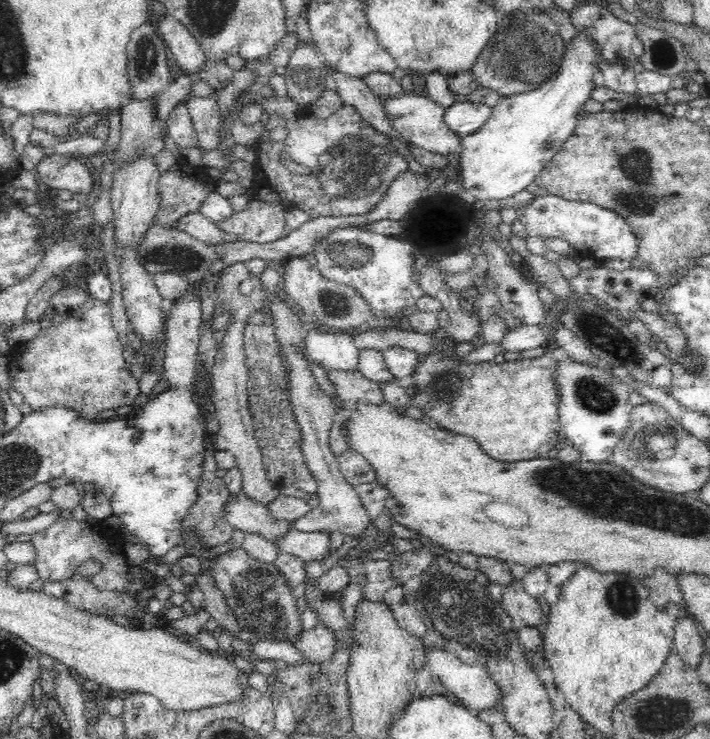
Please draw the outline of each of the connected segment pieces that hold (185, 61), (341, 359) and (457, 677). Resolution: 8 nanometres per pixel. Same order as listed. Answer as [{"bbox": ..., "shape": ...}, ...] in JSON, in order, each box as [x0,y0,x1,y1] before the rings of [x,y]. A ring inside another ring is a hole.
[{"bbox":[157,13,206,74],"shape":[[[166,13],[160,18],[157,29],[182,72],[197,74],[206,66],[205,50],[201,43],[180,21]]]},{"bbox":[304,329,359,371],"shape":[[[315,329],[306,331],[304,348],[310,359],[325,369],[358,371],[359,348],[356,348],[350,332],[318,332]]]},{"bbox":[424,648,504,714],"shape":[[[440,648],[425,650],[424,667],[430,670],[437,680],[440,678],[440,682],[452,691],[462,702],[463,706],[469,711],[473,711],[475,714],[481,713],[482,710],[490,710],[494,708],[501,708],[502,701],[504,700],[504,691],[501,689],[499,682],[494,681],[488,674],[487,668],[483,666],[477,666],[474,664],[464,664],[456,654],[450,654]]]}]

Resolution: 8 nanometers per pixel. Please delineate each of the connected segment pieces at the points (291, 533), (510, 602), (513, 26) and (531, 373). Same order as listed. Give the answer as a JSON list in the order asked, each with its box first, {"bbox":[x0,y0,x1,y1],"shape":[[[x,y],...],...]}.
[{"bbox":[274,528,332,561],"shape":[[[292,528],[274,544],[278,547],[278,554],[296,555],[303,561],[326,560],[332,554],[330,535],[322,532],[300,532]]]},{"bbox":[502,579,542,627],"shape":[[[515,579],[515,582],[503,588],[502,604],[506,613],[517,621],[518,625],[536,627],[542,624],[542,606],[526,593],[521,580]]]},{"bbox":[470,9,562,97],"shape":[[[530,9],[506,13],[470,72],[476,75],[480,86],[507,97],[546,82],[546,78],[554,74],[562,49],[562,34],[558,33],[558,26],[548,16],[548,12]]]},{"bbox":[412,328,561,462],"shape":[[[442,328],[426,335],[436,337],[436,354],[421,356],[412,372],[418,386],[412,406],[420,408],[440,429],[461,434],[474,441],[490,457],[502,462],[546,458],[561,438],[558,402],[561,402],[557,360],[548,353],[536,358],[495,363],[459,362],[452,357],[456,341]]]}]

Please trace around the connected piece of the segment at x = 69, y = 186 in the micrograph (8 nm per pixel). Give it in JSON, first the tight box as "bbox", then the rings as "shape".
{"bbox":[37,155,94,195],"shape":[[[67,155],[44,156],[37,164],[38,183],[49,191],[68,190],[73,195],[90,194],[94,188],[90,164]]]}

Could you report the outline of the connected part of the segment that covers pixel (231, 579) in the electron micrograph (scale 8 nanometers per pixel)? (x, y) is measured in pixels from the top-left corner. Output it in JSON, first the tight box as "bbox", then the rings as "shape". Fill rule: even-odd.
{"bbox":[210,547,305,645],"shape":[[[238,547],[214,557],[210,571],[242,629],[257,636],[258,641],[281,641],[293,645],[301,640],[305,629],[301,626],[294,588],[289,586],[275,563],[260,562]]]}

